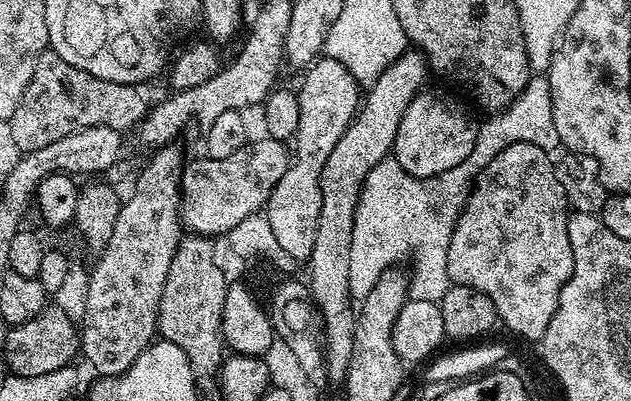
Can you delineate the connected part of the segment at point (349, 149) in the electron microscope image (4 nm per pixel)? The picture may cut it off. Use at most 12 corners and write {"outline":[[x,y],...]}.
{"outline":[[406,49],[372,82],[321,173],[306,286],[329,380],[354,349],[350,241],[364,178],[425,86]]}

